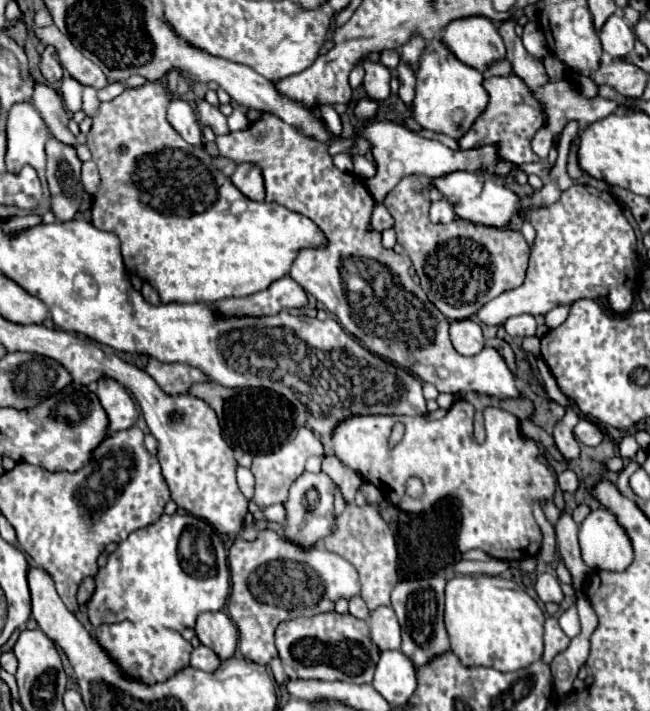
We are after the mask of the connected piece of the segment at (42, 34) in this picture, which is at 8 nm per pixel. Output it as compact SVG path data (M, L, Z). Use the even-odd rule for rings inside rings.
M56 25L44 27L44 29L36 29L36 35L42 39L44 45L56 47L56 53L58 53L62 69L66 73L70 73L76 81L80 81L82 85L90 85L94 89L102 89L102 87L108 85L108 79L102 73L102 69L98 65L94 65L90 59L86 59L72 45L72 41L58 31Z

